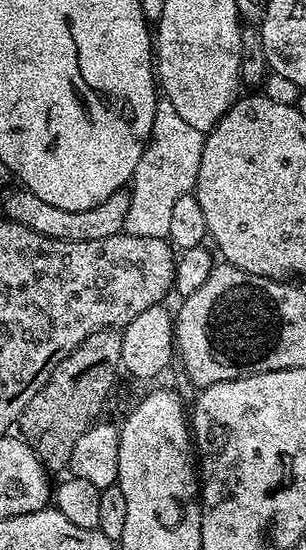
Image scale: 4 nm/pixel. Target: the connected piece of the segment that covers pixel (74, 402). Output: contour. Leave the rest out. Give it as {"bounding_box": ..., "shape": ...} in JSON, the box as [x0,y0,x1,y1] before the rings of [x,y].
{"bounding_box":[17,329,123,472],"shape":[[[108,329],[94,331],[45,381],[41,393],[29,401],[29,405],[21,413],[17,427],[22,438],[37,453],[39,460],[48,472],[66,472],[69,468],[69,457],[73,457],[73,445],[77,445],[77,437],[85,433],[85,429],[96,422],[103,402],[111,395],[115,387],[115,378],[121,375],[123,358],[121,357],[122,334],[118,330]]]}

